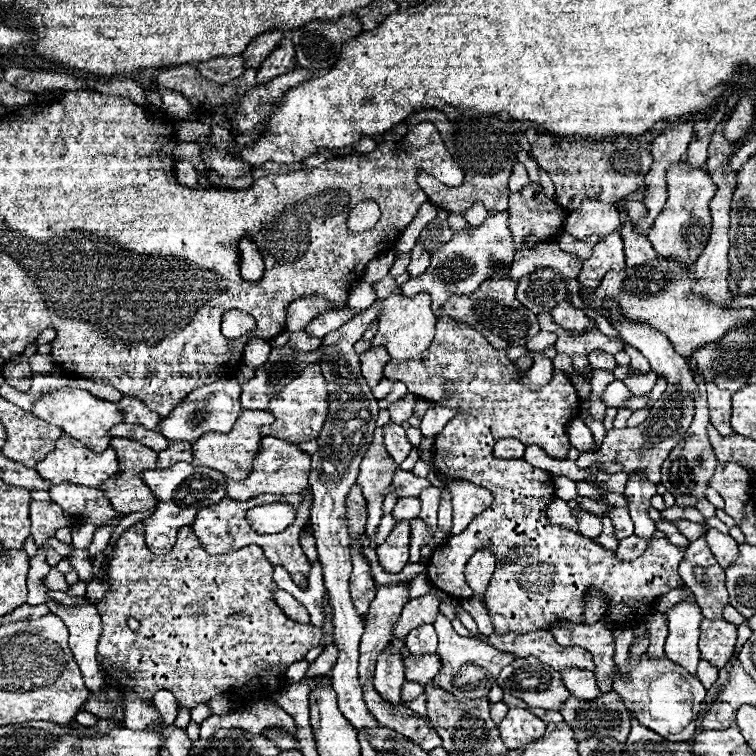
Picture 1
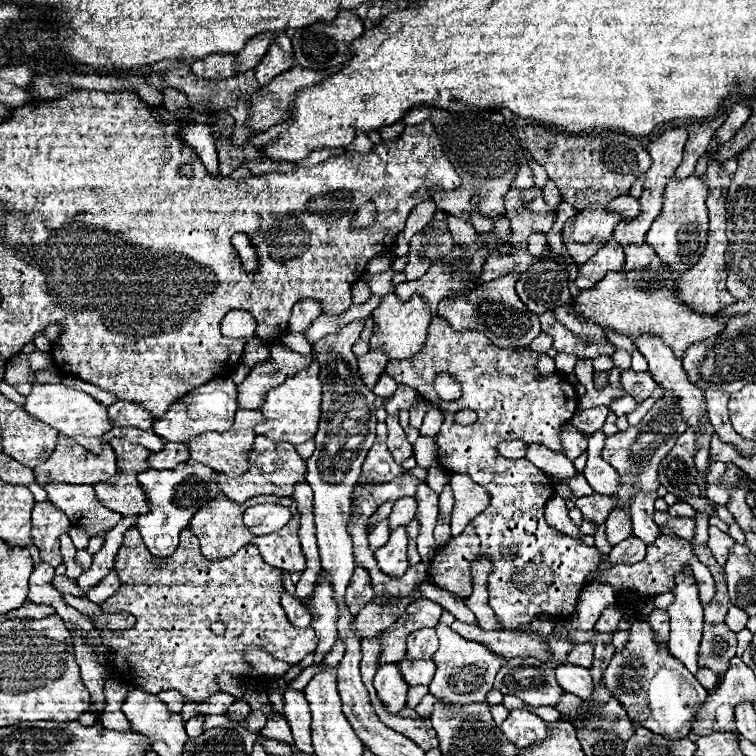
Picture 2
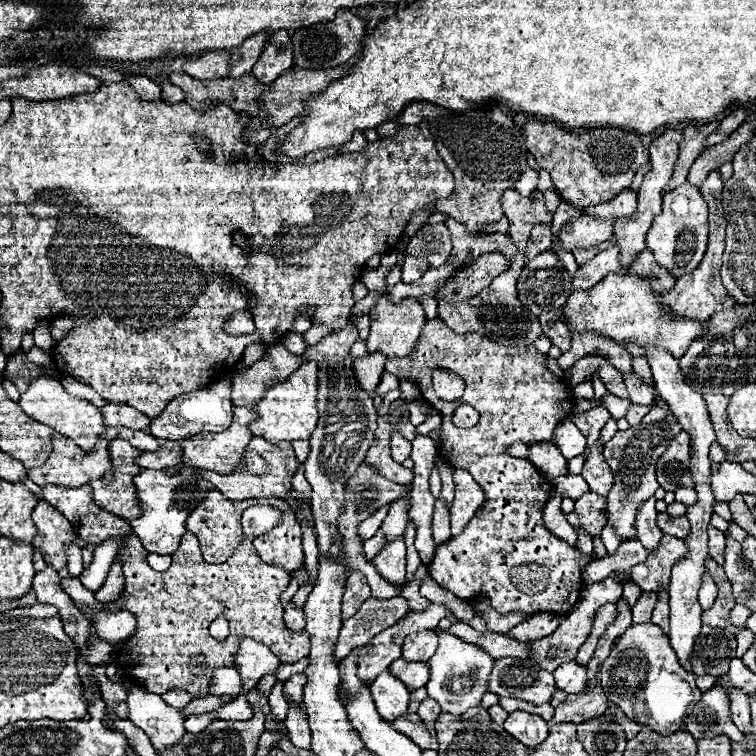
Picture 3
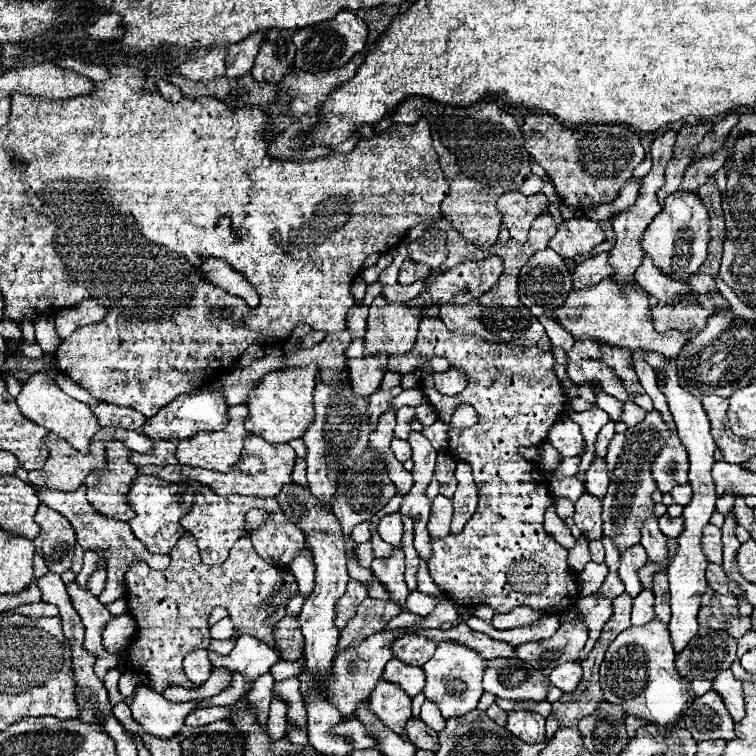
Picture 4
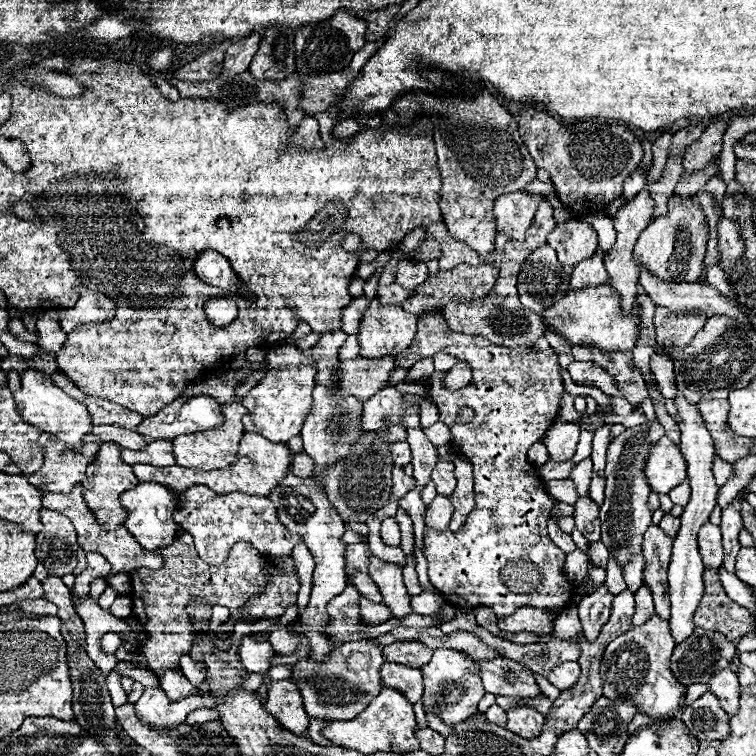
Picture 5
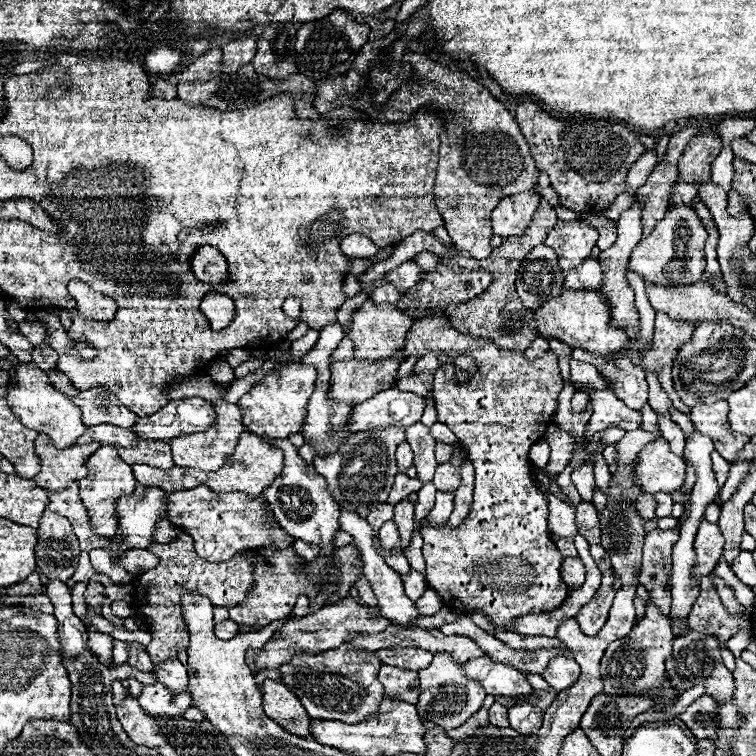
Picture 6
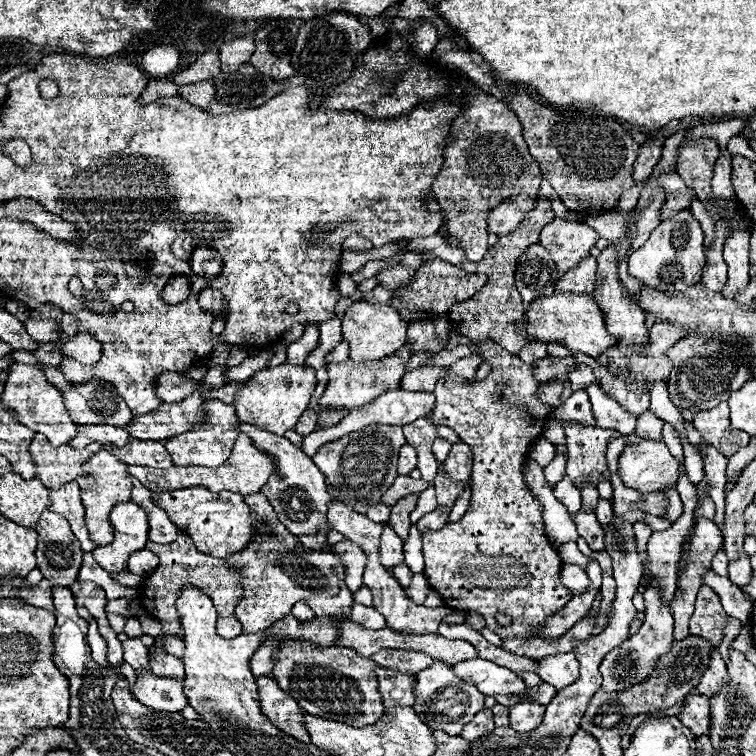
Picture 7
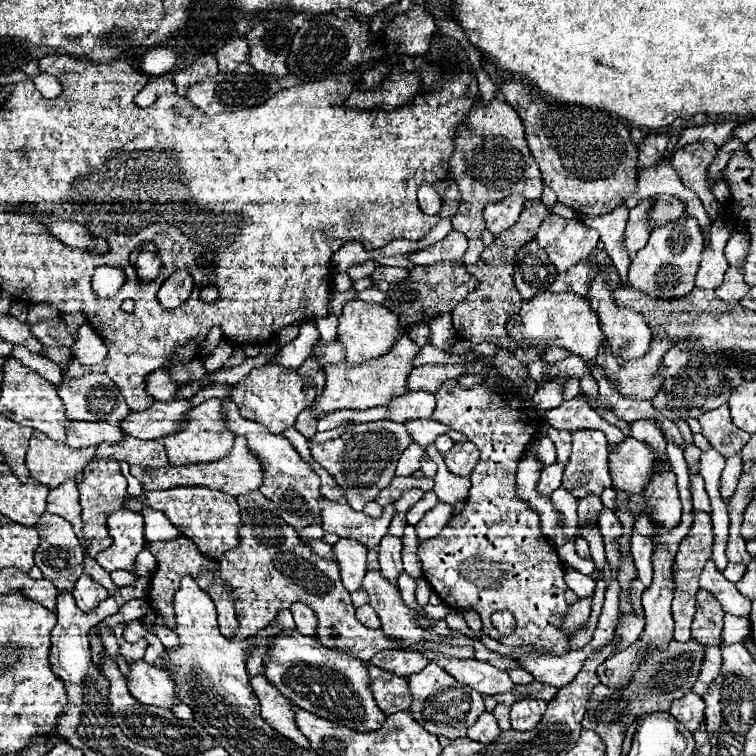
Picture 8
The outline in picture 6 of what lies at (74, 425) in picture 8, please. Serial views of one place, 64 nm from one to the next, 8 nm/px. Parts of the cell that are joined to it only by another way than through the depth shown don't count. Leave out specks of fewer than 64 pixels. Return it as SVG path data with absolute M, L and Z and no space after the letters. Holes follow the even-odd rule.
M98 424L98 426L88 426L84 434L76 440L76 444L90 444L90 442L100 442L100 444L110 444L110 446L124 446L132 448L138 444L136 436L128 428L112 426L112 424Z

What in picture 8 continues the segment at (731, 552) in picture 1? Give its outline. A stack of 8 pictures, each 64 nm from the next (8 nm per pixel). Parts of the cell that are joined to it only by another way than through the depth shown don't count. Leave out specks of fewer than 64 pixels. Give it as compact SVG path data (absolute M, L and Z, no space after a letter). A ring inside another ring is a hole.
M694 510L694 522L688 530L688 536L680 542L678 552L676 552L676 562L674 562L674 600L672 600L672 616L674 616L674 640L678 642L688 642L690 640L690 628L694 620L694 604L696 604L696 592L700 590L698 586L698 576L704 568L704 564L712 556L712 520L710 514L706 512L696 512Z

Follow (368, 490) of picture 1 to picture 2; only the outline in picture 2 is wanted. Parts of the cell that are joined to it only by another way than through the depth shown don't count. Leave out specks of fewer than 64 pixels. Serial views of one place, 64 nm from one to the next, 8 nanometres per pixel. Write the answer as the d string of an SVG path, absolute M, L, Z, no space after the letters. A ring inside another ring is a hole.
M380 422L376 428L376 444L370 448L370 452L362 464L362 476L370 482L390 482L403 474L425 480L426 470L419 466L404 470L400 464L394 462L391 452L388 452L388 446L386 446L386 436L388 436L388 428L384 422Z

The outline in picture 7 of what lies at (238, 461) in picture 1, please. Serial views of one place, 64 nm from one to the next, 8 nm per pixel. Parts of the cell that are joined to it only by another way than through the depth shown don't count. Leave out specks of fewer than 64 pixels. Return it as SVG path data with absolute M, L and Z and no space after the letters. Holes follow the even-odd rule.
M206 400L202 404L202 410L206 414L204 422L196 424L190 432L184 432L180 436L166 440L166 450L170 452L172 462L176 466L208 466L208 468L212 468L212 466L224 464L232 452L234 440L240 434L240 430L236 428L238 418L236 418L234 406L224 404L220 400Z

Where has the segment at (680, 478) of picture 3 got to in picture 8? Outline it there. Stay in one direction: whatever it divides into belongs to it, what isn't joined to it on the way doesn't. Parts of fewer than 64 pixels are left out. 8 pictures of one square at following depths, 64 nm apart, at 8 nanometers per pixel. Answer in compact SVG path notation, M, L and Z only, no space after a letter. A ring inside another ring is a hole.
M632 436L624 438L624 442L620 442L616 448L610 448L608 452L612 488L626 494L640 494L650 482L654 464L656 458L644 442Z

